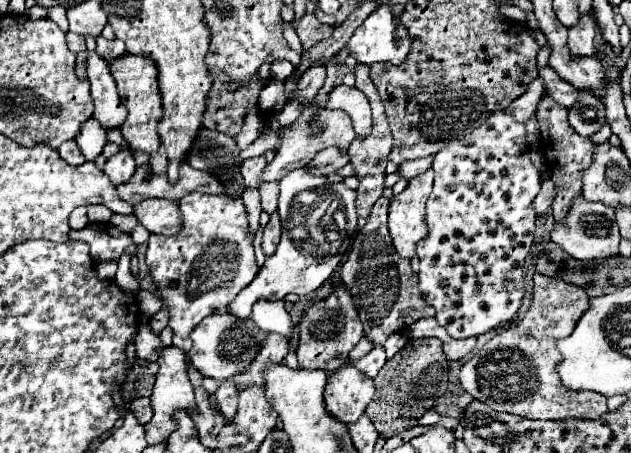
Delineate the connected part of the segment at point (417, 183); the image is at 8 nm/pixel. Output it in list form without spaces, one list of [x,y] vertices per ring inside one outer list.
[[[434,171],[414,177],[406,191],[392,197],[388,227],[392,245],[402,259],[412,259],[416,255],[416,245],[428,235],[426,225],[426,201],[432,193]]]

